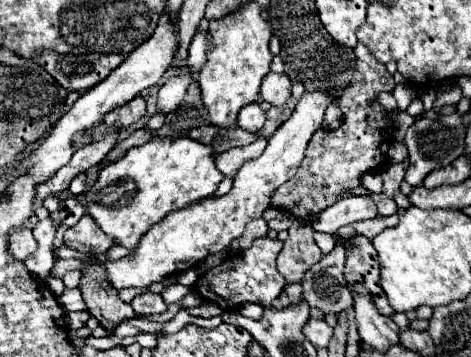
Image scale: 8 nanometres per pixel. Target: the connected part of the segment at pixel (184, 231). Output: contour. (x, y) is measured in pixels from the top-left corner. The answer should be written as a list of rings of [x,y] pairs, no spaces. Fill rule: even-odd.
[[[324,91],[304,93],[292,117],[286,123],[282,123],[276,135],[268,141],[266,151],[258,159],[242,165],[238,177],[234,179],[234,187],[228,195],[208,197],[206,201],[198,201],[186,209],[180,209],[178,213],[170,213],[166,221],[160,221],[158,225],[154,225],[154,229],[146,233],[146,237],[142,237],[134,253],[118,261],[108,261],[104,269],[110,287],[114,287],[116,291],[124,287],[148,289],[152,283],[160,283],[170,275],[194,267],[204,257],[208,257],[208,253],[220,253],[228,249],[228,245],[242,235],[244,227],[252,219],[262,217],[262,213],[268,209],[270,195],[276,191],[276,187],[288,181],[294,175],[294,171],[300,167],[306,145],[310,137],[322,127],[326,107],[334,99],[336,97],[332,93],[324,93]]]

